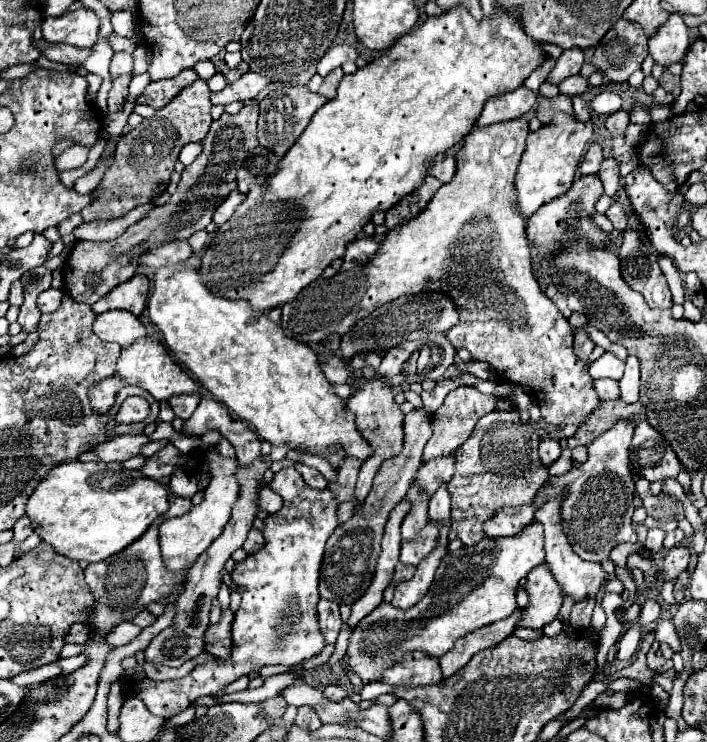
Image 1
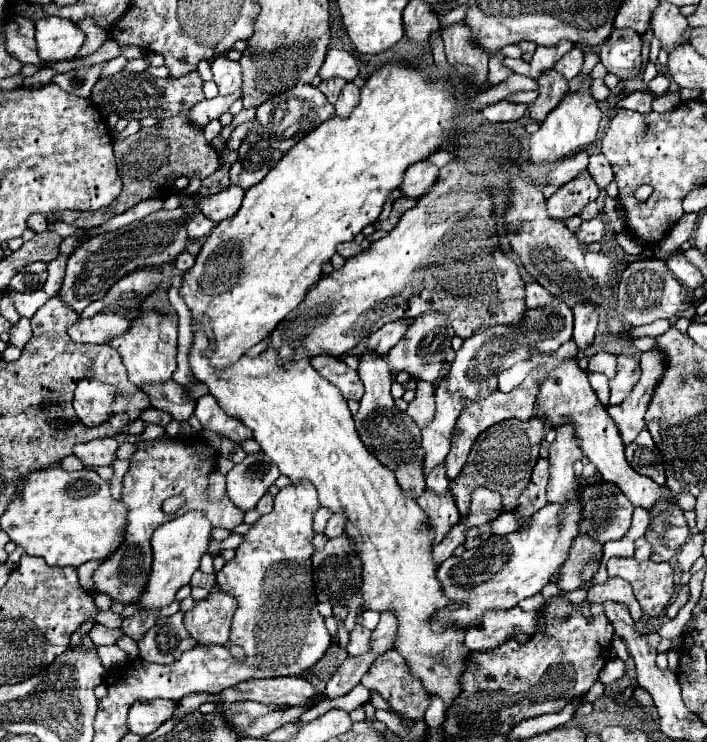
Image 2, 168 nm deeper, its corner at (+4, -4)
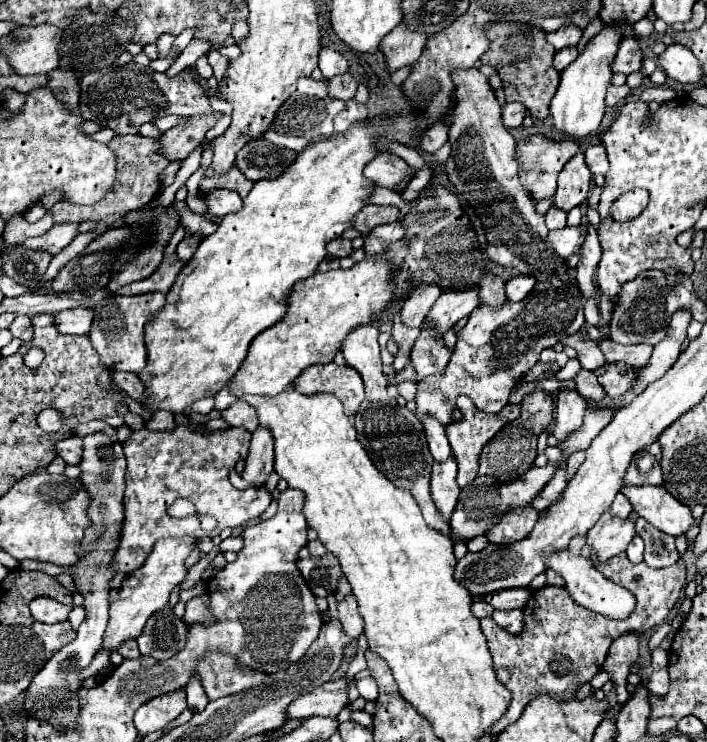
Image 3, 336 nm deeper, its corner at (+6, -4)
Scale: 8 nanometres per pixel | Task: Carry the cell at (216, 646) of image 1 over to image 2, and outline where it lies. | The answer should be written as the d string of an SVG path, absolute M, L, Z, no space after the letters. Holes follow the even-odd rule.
M216 590L210 592L206 600L194 604L192 610L184 614L184 626L190 636L200 644L228 644L228 632L232 614L236 610L236 598Z

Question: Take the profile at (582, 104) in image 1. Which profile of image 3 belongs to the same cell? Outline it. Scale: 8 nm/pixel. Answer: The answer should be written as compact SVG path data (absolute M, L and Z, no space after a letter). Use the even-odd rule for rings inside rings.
M594 18L594 20L588 24L588 28L584 30L584 36L582 36L580 44L578 44L578 50L580 50L580 52L584 52L584 50L586 50L586 44L590 42L590 38L592 38L594 34L598 34L602 28L604 28L604 22L602 22L600 18Z

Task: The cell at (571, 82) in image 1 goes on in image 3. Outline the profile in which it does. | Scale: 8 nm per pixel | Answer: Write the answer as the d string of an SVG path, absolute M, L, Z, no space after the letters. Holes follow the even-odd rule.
M626 84L622 86L610 85L606 94L606 105L609 107L616 105L618 102L625 99L631 91L632 89Z

